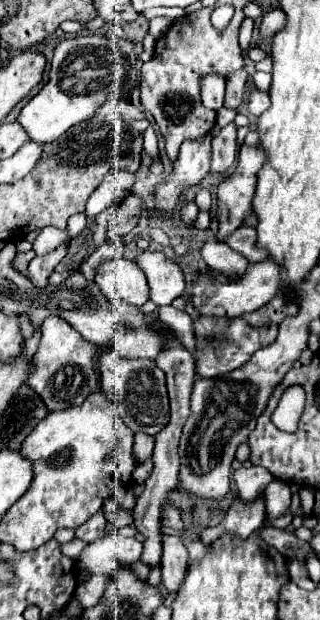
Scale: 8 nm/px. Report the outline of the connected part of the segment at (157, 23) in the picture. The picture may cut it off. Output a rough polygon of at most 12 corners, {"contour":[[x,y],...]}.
{"contour":[[156,17],[149,23],[149,32],[158,39],[169,29],[170,21]]}

